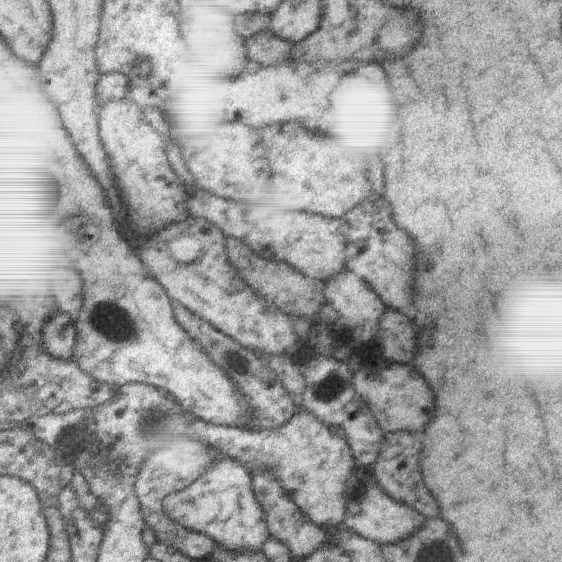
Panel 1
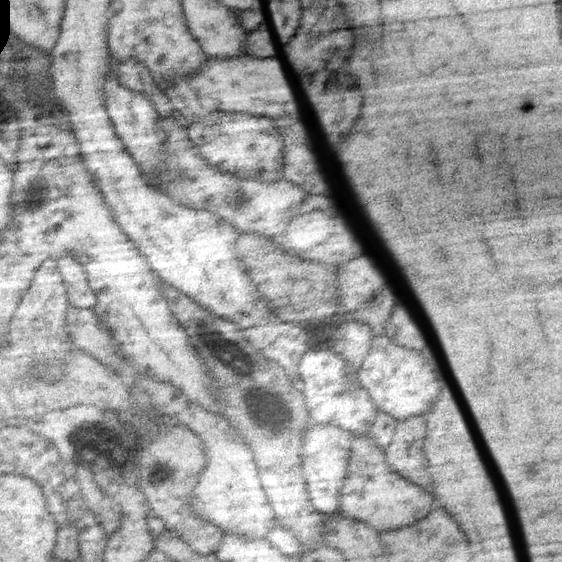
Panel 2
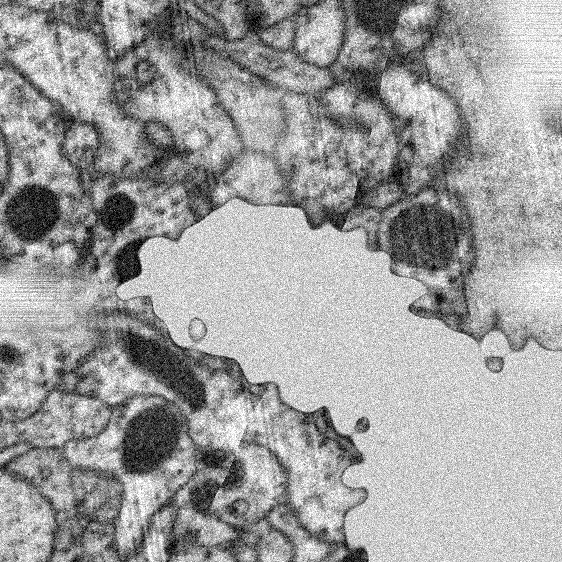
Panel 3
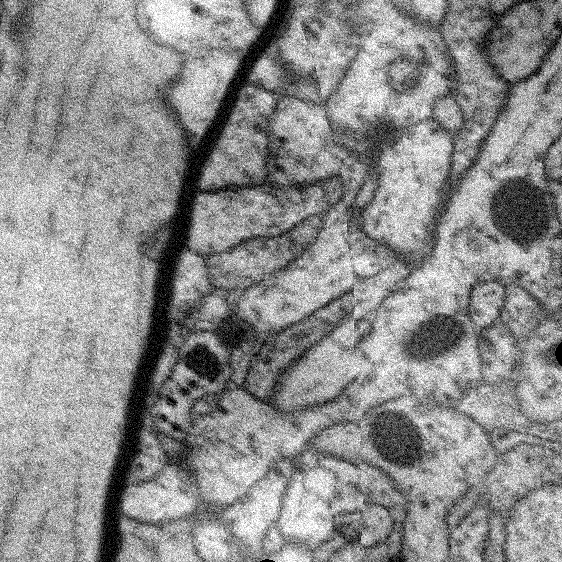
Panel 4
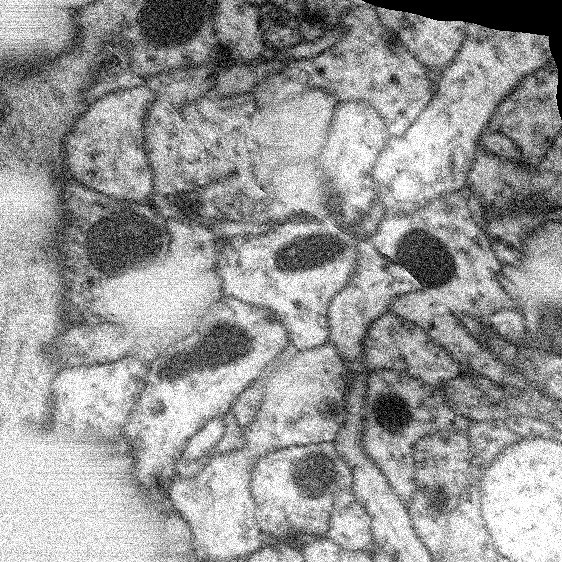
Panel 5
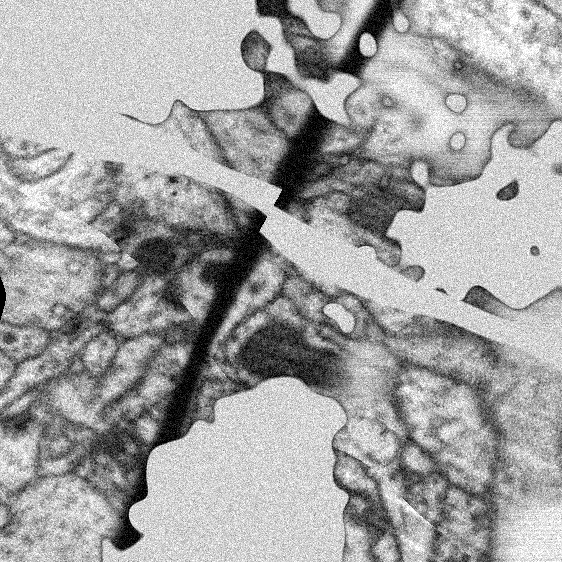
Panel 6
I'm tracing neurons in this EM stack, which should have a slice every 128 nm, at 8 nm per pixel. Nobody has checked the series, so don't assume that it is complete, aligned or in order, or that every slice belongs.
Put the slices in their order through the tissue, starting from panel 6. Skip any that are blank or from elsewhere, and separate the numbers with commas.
6, 5, 3, 4, 1, 2

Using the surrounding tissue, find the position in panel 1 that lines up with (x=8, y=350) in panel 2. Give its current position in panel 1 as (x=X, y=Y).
(x=1, y=353)

